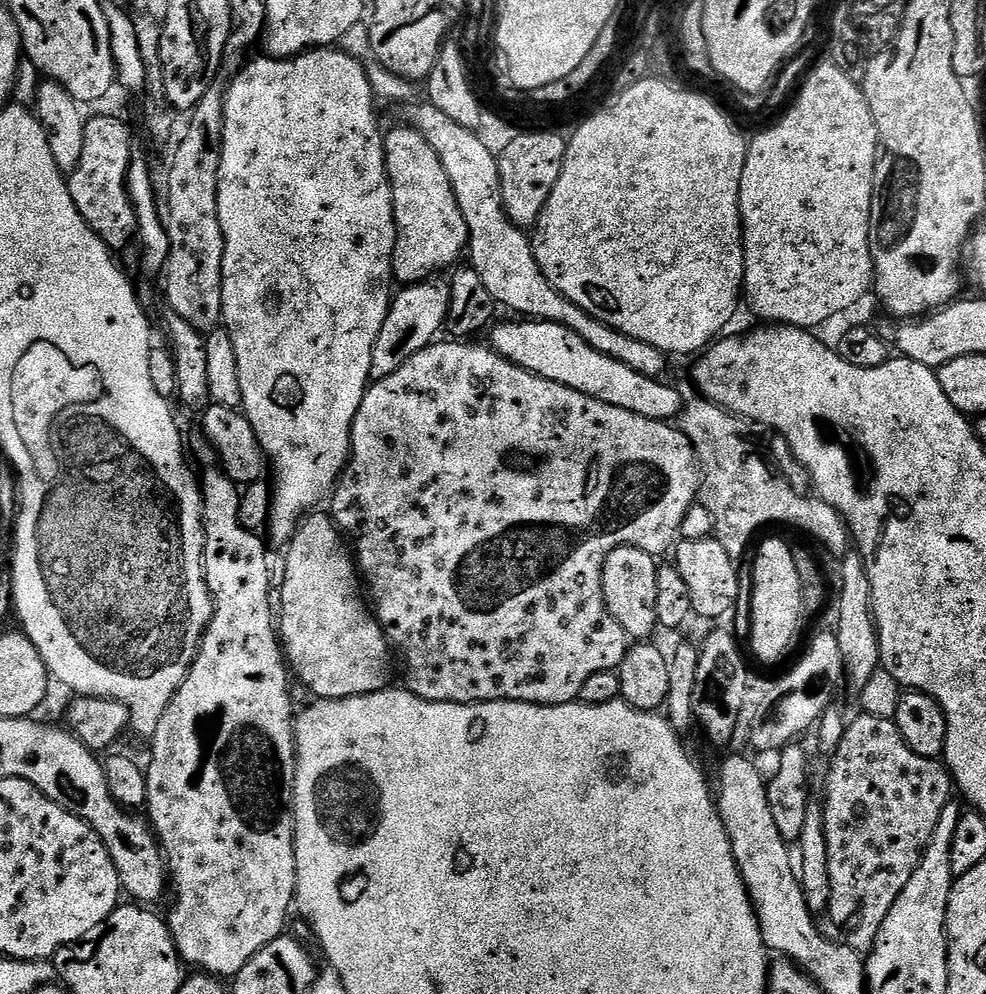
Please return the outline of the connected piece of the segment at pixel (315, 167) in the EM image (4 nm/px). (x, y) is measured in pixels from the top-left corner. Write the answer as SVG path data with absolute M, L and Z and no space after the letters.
M336 46L304 52L291 60L277 60L267 54L261 57L261 60L252 58L247 61L236 79L227 87L225 96L225 138L221 169L218 170L218 218L221 220L225 240L221 314L223 327L230 334L234 342L234 354L238 357L238 383L242 385L244 399L242 411L248 417L250 426L254 426L254 434L258 434L258 442L264 448L271 468L270 476L274 481L271 485L272 509L266 525L267 539L273 545L287 546L291 544L296 529L305 517L319 509L316 507L323 500L325 503L331 497L348 467L348 458L352 455L352 423L358 414L358 406L362 406L362 398L370 387L374 342L378 342L378 330L382 330L382 322L386 322L388 307L392 305L394 295L391 284L394 284L392 255L396 241L396 219L392 182L388 177L384 153L385 133L380 132L380 120L376 117L378 101L364 67Z

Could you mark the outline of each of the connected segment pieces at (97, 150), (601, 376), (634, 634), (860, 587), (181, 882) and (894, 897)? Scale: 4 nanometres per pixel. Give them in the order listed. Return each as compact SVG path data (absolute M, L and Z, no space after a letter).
M93 115L86 126L86 147L82 162L68 177L70 198L78 206L78 214L102 238L109 249L124 248L138 236L134 206L128 193L128 171L132 162L132 132L121 117Z
M531 318L516 323L520 324L498 325L497 323L491 329L492 351L510 363L550 382L570 386L570 390L578 390L590 398L598 398L598 402L618 406L618 410L630 410L630 414L642 414L642 418L672 422L679 417L682 411L680 392L668 384L663 384L665 382L663 379L638 374L638 370L630 370L630 366L606 354L598 354L594 346L590 346L578 334L574 334L574 330L561 324Z
M634 546L610 550L602 570L604 607L611 623L622 626L633 641L644 642L658 628L658 561L651 552Z
M852 550L839 561L840 564L840 605L836 608L836 626L834 633L838 640L838 647L842 652L846 684L856 691L863 693L865 686L874 678L874 674L881 671L880 662L880 635L876 629L876 619L872 613L872 595L870 594L870 574L866 574L866 566L859 552Z
M203 431L187 433L186 448L190 453L191 459L197 465L201 464L204 469L199 469L198 483L200 485L200 499L202 501L202 518L204 519L204 577L208 583L208 589L212 595L212 621L208 624L207 631L204 632L204 638L199 643L198 651L195 653L192 668L188 671L188 677L182 682L182 686L174 694L174 698L168 706L162 718L156 727L156 733L150 738L152 744L152 761L146 764L146 775L148 778L148 802L146 805L146 816L155 832L157 840L160 842L161 849L166 857L166 872L170 877L170 892L176 895L176 901L172 904L172 909L166 912L166 923L170 931L172 931L172 940L176 944L176 949L180 952L180 959L185 965L193 964L193 969L199 970L201 973L217 978L234 978L242 970L242 966L246 966L246 962L250 962L250 958L254 958L254 954L258 954L258 950L262 950L262 946L270 946L270 942L274 942L278 937L285 935L288 924L288 911L293 911L294 901L296 898L296 813L294 811L294 801L296 799L296 721L294 719L294 711L292 712L292 692L288 689L288 676L290 680L290 668L286 663L286 652L282 647L282 641L278 635L278 620L274 615L274 580L272 584L272 572L268 569L268 548L257 533L246 530L240 524L240 493L241 489L224 473L223 467L218 463L218 457L208 437Z
M863 715L845 727L842 742L838 742L835 752L831 753L822 811L826 846L830 850L830 902L826 916L836 923L843 943L867 954L876 944L886 914L890 914L894 902L898 902L898 894L906 890L906 882L910 882L914 870L918 870L918 862L922 862L922 854L930 838L934 838L934 826L938 826L942 810L946 810L953 799L954 785L947 767L939 759L919 756L906 746L895 719Z

